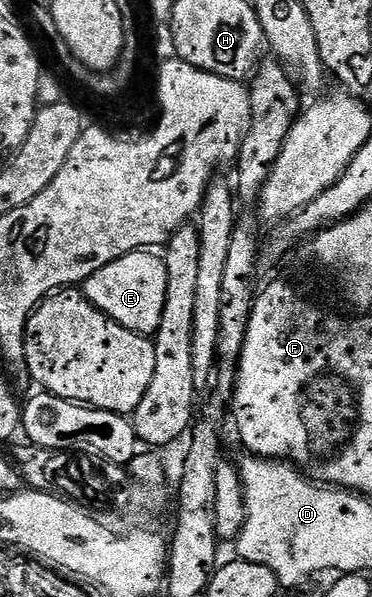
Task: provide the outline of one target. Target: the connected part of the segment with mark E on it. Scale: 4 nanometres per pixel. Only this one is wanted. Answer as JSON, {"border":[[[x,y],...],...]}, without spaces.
{"border":[[[153,251],[128,253],[95,271],[83,282],[85,297],[115,323],[136,333],[152,335],[163,319],[163,299],[167,299],[167,267]]]}

